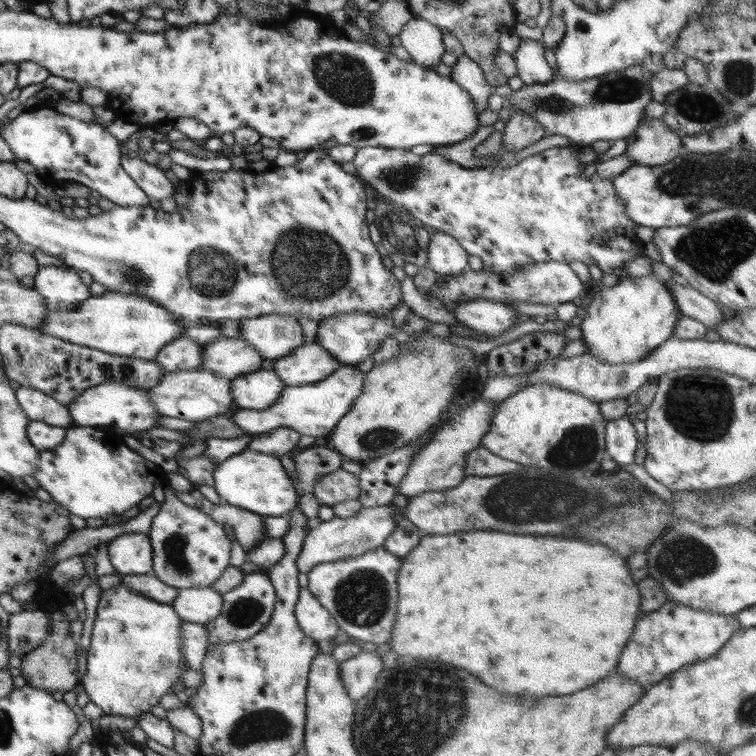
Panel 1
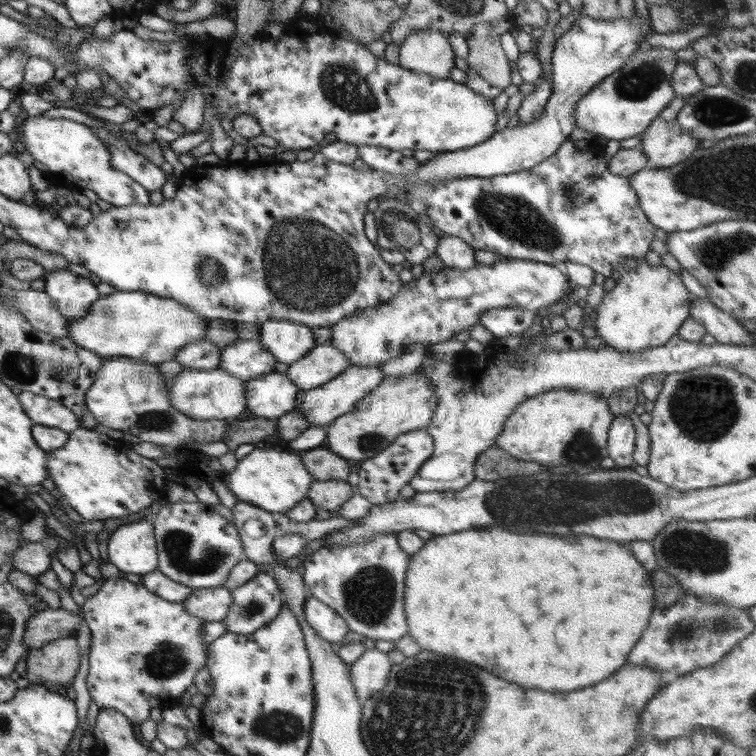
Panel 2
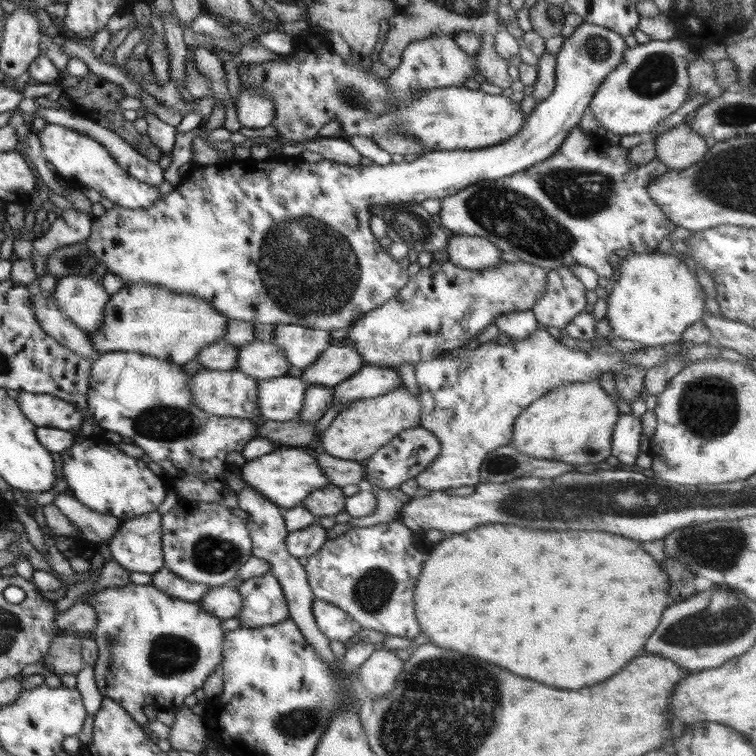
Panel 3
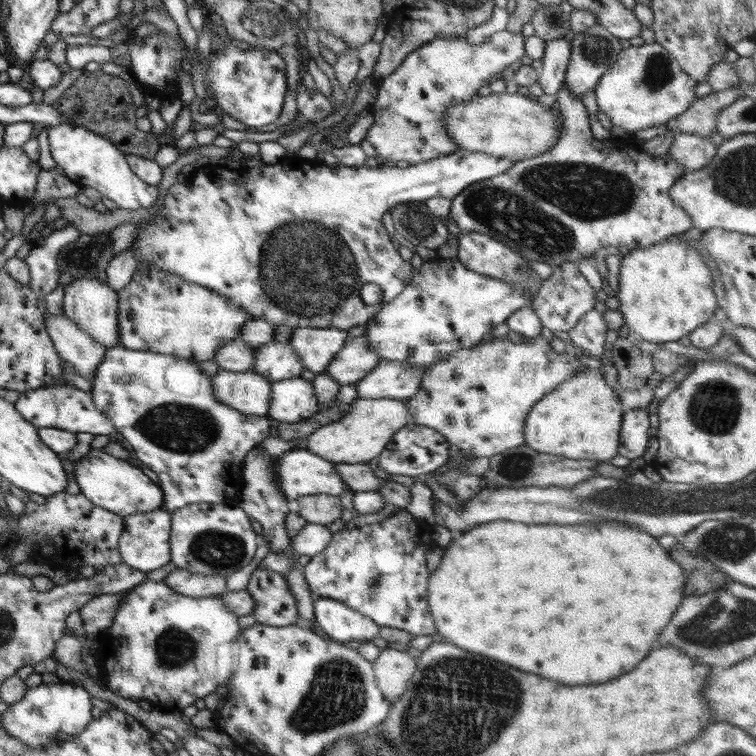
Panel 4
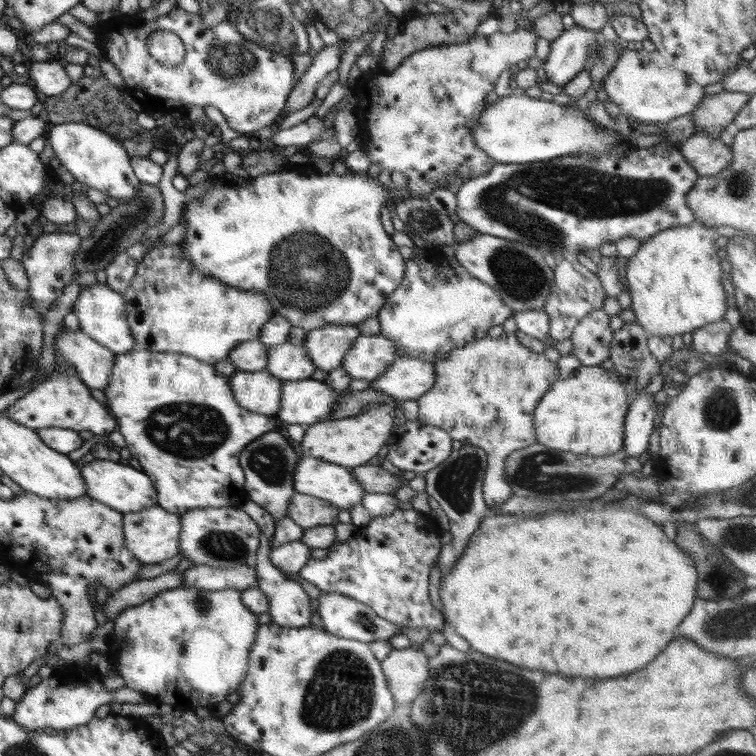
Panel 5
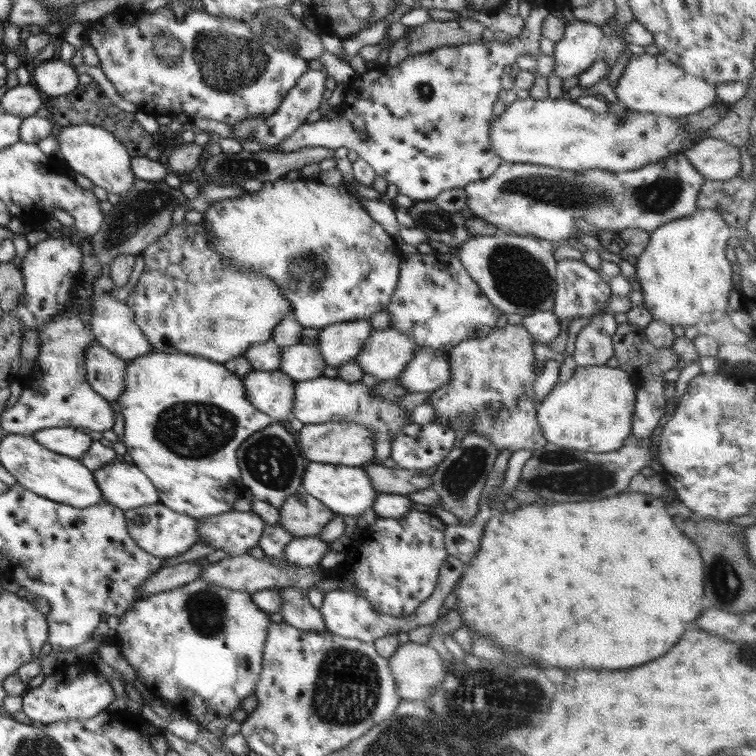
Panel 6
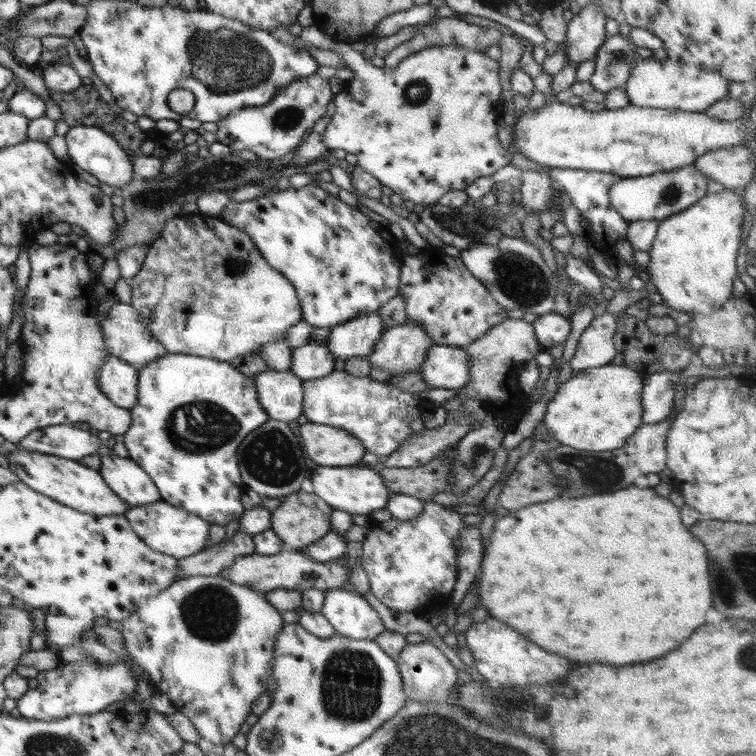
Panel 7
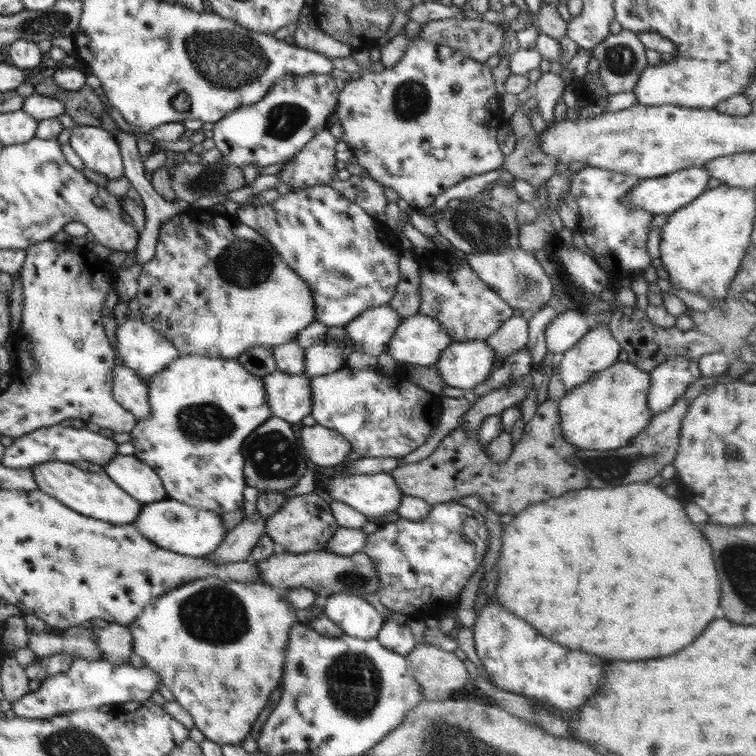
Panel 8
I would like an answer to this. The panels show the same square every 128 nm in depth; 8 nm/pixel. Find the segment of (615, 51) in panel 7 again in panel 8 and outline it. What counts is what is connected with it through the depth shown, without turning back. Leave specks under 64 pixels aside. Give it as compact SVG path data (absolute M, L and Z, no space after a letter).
M626 29L608 35L593 48L593 57L599 62L598 73L608 94L633 92L638 76L649 65L646 49L638 35Z

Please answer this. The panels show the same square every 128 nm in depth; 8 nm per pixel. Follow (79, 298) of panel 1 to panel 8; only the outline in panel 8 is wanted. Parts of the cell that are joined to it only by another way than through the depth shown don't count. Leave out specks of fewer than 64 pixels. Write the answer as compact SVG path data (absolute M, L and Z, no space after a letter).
M126 312L125 322L118 324L116 328L116 342L118 354L122 357L123 364L136 371L146 383L158 372L162 372L170 362L174 362L181 356L172 341L164 338L155 328L150 328L148 324L141 320L138 313Z

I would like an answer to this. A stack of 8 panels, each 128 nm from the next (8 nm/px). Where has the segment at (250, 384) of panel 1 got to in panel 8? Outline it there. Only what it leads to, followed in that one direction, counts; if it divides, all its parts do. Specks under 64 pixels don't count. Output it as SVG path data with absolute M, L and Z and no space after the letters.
M348 366L327 375L310 379L312 410L310 414L318 424L339 432L352 446L352 451L368 458L400 458L422 446L438 428L436 421L441 410L442 395L430 393L410 382L400 381L380 370L357 369Z

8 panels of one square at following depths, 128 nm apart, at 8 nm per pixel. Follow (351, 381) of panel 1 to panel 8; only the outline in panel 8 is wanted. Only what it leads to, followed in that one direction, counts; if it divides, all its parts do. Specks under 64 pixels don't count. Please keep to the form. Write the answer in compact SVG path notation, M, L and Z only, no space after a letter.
M483 340L453 342L435 363L446 386L469 389L486 382L496 366L494 349Z

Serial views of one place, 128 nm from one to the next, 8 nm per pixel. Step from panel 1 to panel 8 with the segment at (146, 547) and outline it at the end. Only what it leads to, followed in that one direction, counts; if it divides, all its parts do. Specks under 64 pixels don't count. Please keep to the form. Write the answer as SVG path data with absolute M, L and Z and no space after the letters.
M170 498L146 503L133 524L138 527L138 531L144 537L154 544L160 545L160 548L193 557L204 557L206 554L214 552L222 544L224 536L228 534L228 529L224 527L220 513L196 508Z

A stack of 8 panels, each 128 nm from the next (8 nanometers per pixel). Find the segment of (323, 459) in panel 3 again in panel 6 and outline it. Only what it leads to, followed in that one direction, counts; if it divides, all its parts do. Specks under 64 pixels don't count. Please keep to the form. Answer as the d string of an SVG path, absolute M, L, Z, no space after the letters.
M373 462L364 466L364 471L380 493L406 495L432 486L430 475L415 473L413 469L389 468L380 462Z

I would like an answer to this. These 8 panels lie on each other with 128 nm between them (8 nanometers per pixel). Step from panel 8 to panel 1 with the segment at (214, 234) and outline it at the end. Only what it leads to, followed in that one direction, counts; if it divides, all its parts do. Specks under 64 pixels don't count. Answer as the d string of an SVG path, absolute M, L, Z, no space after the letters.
M115 292L87 298L70 312L48 310L44 324L36 329L113 355L134 356L152 361L168 342L176 340L186 331L176 313L166 309L164 305L140 296Z

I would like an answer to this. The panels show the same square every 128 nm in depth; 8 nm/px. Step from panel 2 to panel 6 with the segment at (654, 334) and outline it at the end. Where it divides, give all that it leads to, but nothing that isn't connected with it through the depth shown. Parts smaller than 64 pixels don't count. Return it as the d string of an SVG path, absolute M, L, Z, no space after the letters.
M715 208L696 209L692 215L668 221L649 233L648 247L640 256L633 259L638 282L642 288L643 304L651 314L652 320L666 322L672 326L688 327L698 322L716 322L722 318L728 303L732 285L732 265L726 258L728 240L736 230L724 222L722 213Z

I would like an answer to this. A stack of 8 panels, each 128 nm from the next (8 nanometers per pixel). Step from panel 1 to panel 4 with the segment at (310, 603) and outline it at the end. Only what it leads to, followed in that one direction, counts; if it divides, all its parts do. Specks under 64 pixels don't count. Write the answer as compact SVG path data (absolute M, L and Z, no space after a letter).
M328 597L316 598L313 602L315 621L332 639L347 643L352 640L369 641L379 636L381 627L368 616L350 606Z

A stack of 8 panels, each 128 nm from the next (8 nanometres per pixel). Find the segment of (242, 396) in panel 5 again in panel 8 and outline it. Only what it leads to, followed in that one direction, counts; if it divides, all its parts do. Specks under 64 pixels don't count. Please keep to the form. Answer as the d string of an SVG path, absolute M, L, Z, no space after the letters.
M276 370L262 377L262 381L272 415L289 423L297 423L310 414L310 378Z

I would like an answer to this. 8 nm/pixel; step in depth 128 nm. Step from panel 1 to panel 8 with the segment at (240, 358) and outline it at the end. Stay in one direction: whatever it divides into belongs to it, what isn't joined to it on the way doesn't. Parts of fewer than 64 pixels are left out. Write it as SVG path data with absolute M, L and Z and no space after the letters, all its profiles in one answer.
M331 337L306 348L304 352L305 377L327 375L346 366L349 346L341 338Z

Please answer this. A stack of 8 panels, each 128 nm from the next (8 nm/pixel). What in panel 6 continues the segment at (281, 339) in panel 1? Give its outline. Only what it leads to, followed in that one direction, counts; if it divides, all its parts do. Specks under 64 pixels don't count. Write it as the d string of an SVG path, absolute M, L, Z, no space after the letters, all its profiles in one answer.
M369 319L328 325L319 330L316 347L322 353L326 366L339 368L360 354L374 327Z

